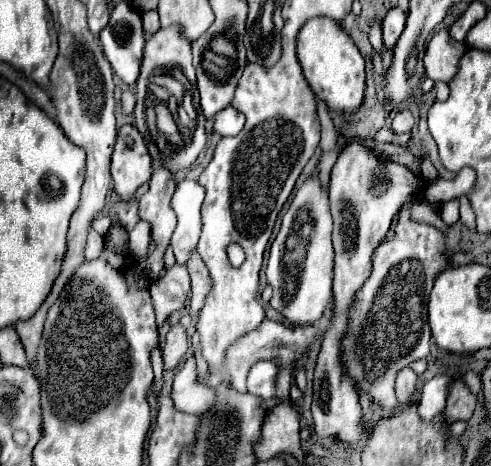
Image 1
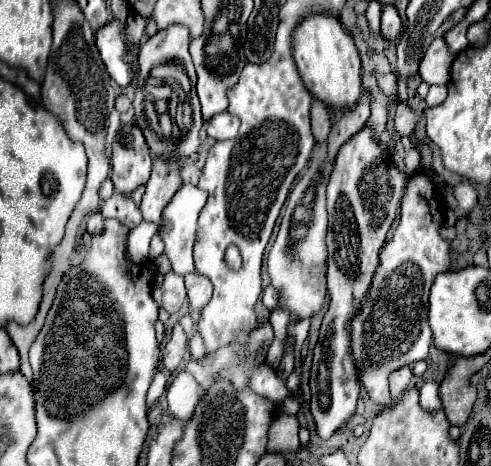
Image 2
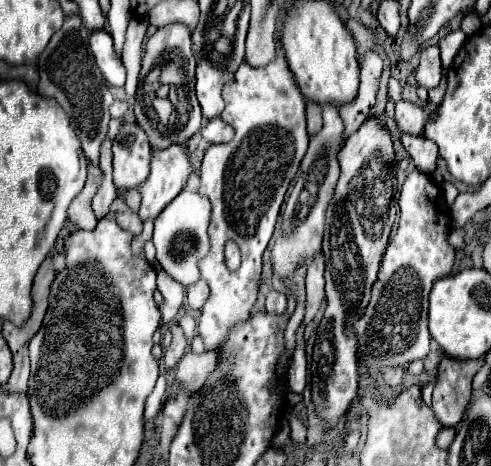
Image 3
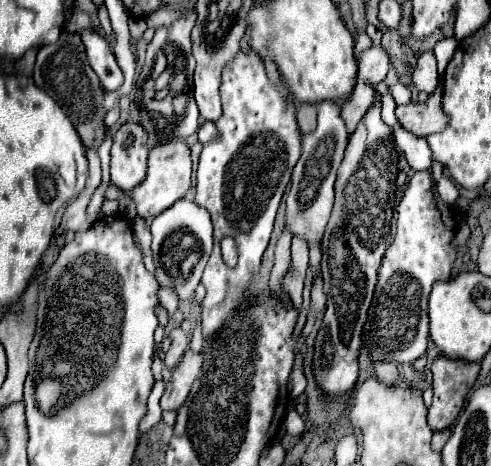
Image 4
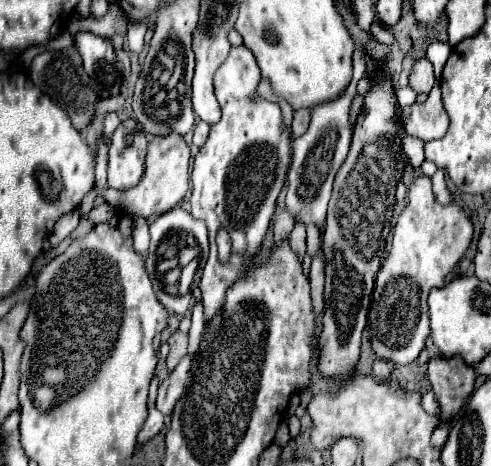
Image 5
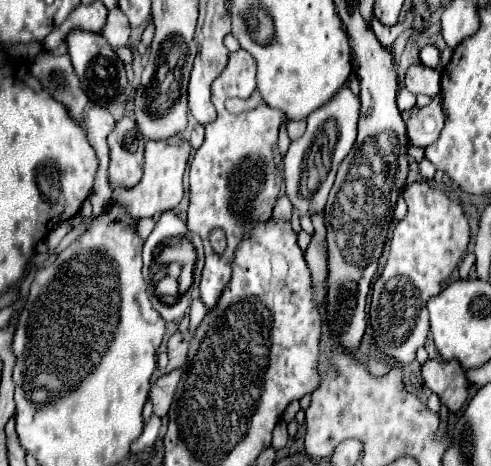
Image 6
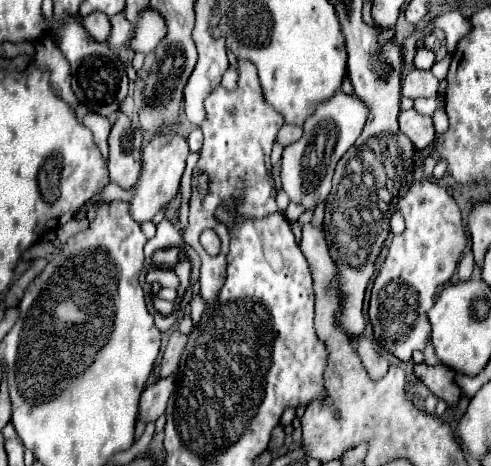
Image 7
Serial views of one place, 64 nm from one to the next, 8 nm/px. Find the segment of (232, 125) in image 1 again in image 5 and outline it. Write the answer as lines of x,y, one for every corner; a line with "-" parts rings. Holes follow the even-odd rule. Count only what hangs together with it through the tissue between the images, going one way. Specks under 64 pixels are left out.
198,122
196,128
194,128
194,132
192,132
192,142
194,142
196,146
202,146
202,144
206,142
206,138
208,138
208,130
210,130
210,124

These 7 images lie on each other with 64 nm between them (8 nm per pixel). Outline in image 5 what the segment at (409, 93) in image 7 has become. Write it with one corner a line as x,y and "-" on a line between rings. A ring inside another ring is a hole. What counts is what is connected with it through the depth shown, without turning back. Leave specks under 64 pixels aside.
420,58
416,60
416,64
412,66
412,72
410,72
410,88
414,92
430,92
434,86
438,84
436,76
434,76
434,70
432,70
432,64
428,64
426,58

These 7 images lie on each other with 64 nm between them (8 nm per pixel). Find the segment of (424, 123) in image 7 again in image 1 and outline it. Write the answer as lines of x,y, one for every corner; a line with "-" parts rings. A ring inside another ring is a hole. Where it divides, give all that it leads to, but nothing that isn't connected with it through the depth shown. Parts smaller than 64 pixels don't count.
402,108
392,120
392,130
396,134
406,134
406,132
412,130
412,126
414,126
414,116
412,116
412,112
408,108

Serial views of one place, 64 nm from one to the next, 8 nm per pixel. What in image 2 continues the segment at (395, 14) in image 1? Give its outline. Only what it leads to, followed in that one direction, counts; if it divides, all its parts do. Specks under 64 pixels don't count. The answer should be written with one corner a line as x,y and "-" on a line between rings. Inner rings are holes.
384,4
382,8
382,34
388,40
394,40
402,30
402,20
394,4

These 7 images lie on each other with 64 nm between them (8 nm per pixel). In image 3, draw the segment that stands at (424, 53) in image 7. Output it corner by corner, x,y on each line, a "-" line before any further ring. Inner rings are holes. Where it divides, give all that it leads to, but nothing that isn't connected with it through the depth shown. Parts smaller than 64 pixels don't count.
456,30
456,32
450,32
448,36
444,36
444,38
438,42
440,60
442,60
442,68
444,68
444,70
452,64
454,56
456,56
456,52
460,50
460,44
464,44
464,40
466,40
466,34
460,32
460,30

